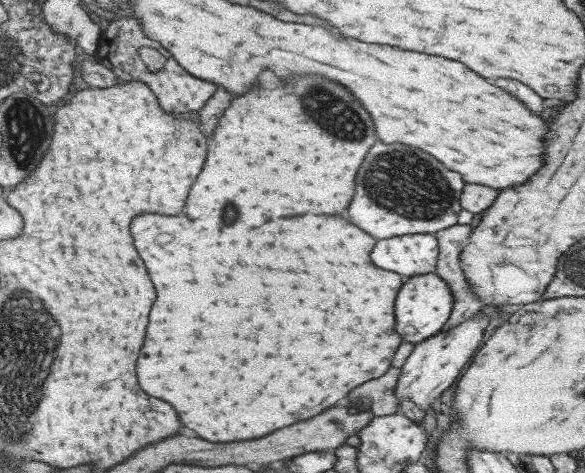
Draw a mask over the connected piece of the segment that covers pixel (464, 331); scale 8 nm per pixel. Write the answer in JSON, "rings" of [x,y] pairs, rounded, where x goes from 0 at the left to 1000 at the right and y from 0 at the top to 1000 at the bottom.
{"rings":[[[819,662],[779,691],[757,696],[749,706],[728,717],[721,727],[709,729],[708,742],[699,753],[694,770],[685,778],[677,839],[680,854],[687,856],[691,844],[711,848],[718,867],[738,860],[738,852],[750,844],[756,829],[768,829],[783,805],[783,795],[793,786],[793,778],[810,759],[814,740],[821,736],[831,693],[838,689],[838,672],[831,664]]]}

